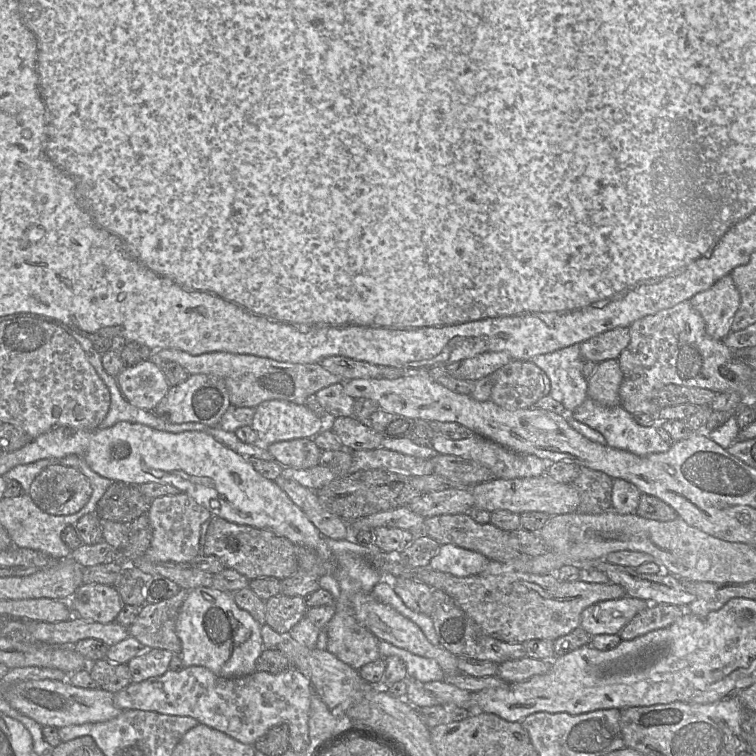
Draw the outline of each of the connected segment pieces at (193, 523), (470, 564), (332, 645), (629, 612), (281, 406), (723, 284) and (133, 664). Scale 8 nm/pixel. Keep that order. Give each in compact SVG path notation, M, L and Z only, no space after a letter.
M186 493L154 498L147 512L152 528L152 540L144 556L155 562L188 563L200 554L199 540L202 524L210 520L211 512Z
M443 544L430 560L429 566L457 577L466 577L489 571L490 563L481 553L453 544Z
M336 611L325 627L326 651L355 670L380 659L380 640L350 612Z
M624 596L607 600L587 607L581 615L580 627L590 636L599 634L618 634L650 603L637 598Z
M269 400L255 407L251 427L258 435L254 445L267 449L268 445L279 441L313 439L326 427L326 421L315 415L305 404Z
M731 273L708 290L696 294L690 303L702 316L707 334L716 340L723 340L732 332L731 326L741 304L741 295Z
M152 648L132 658L127 663L132 683L164 674L168 670L172 655L171 651Z

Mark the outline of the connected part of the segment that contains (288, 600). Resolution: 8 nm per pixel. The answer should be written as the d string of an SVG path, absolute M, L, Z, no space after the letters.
M283 594L265 600L266 625L279 634L286 634L303 618L308 606L304 597Z

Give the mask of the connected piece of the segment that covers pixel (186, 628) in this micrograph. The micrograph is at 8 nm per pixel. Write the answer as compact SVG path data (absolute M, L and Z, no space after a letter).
M211 587L189 590L178 613L175 632L181 642L184 667L203 666L217 676L241 677L256 671L256 660L263 651L261 626L240 609L232 594Z

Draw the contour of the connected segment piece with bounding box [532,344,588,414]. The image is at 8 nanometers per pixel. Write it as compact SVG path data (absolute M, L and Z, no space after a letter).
M580 344L537 355L532 362L549 377L552 398L571 414L588 398L588 380L583 375Z

